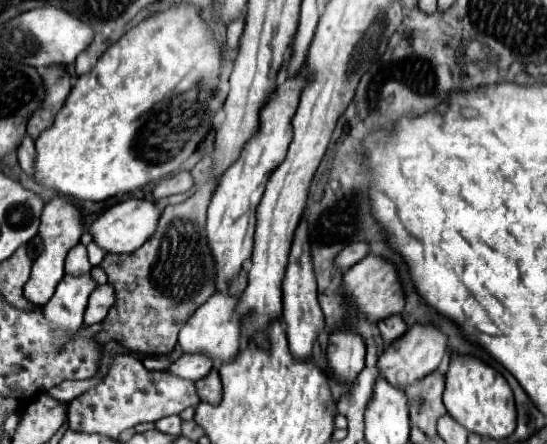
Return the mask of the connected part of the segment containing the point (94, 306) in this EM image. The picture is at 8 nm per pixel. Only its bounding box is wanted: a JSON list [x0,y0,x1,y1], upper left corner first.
[84,285,114,327]

